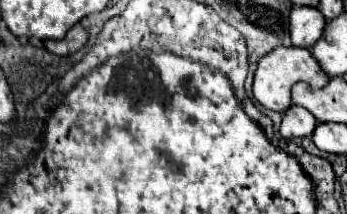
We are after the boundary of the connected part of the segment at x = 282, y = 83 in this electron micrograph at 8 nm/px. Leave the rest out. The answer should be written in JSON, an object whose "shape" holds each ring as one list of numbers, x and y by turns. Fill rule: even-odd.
{"shape":[[279,46,259,60,259,66,255,72,255,82,253,82,253,96,265,108,283,114,291,106,291,86,295,82,307,82,313,88,323,88,329,80,331,78,325,72,321,72,319,62,315,62,311,50,295,48,295,46,291,46,291,48]]}

